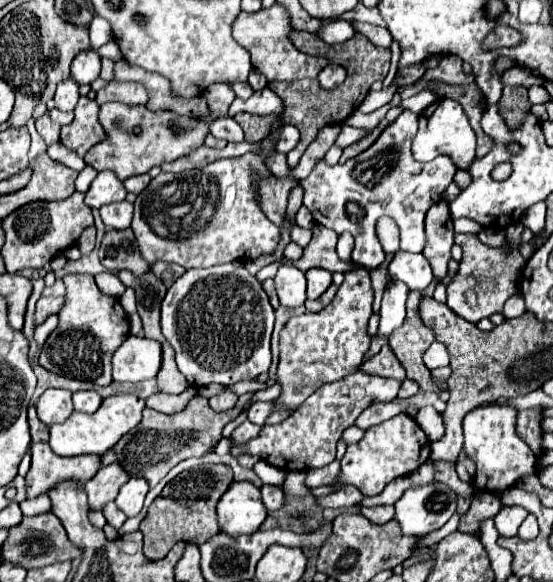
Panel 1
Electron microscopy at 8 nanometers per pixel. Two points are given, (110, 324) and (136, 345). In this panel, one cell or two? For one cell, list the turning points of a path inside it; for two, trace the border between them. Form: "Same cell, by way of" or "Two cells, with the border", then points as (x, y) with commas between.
Two cells, with the border (113, 381), (111, 375), (111, 361), (114, 352), (118, 350), (118, 348), (124, 343), (124, 340), (126, 340), (127, 335), (129, 335)

